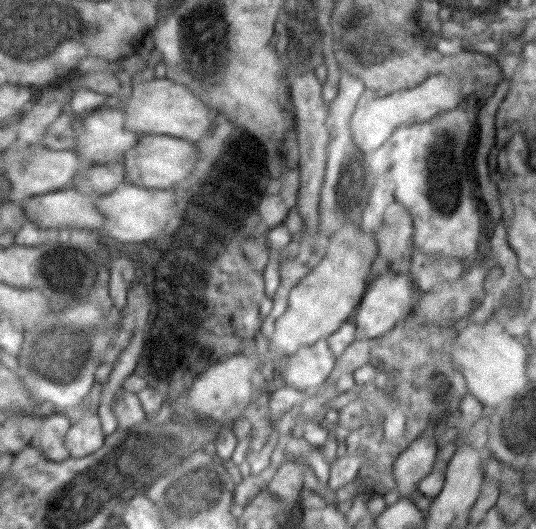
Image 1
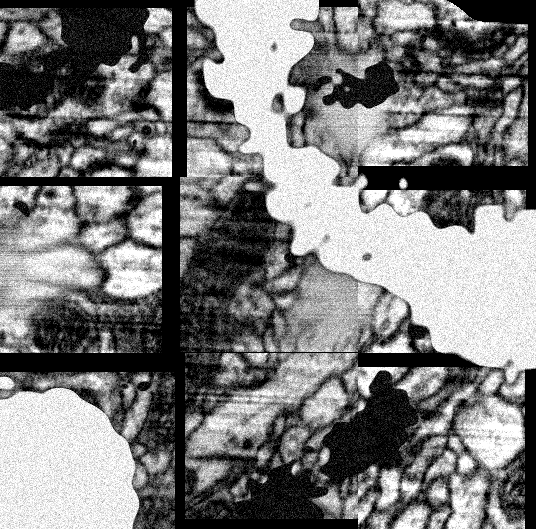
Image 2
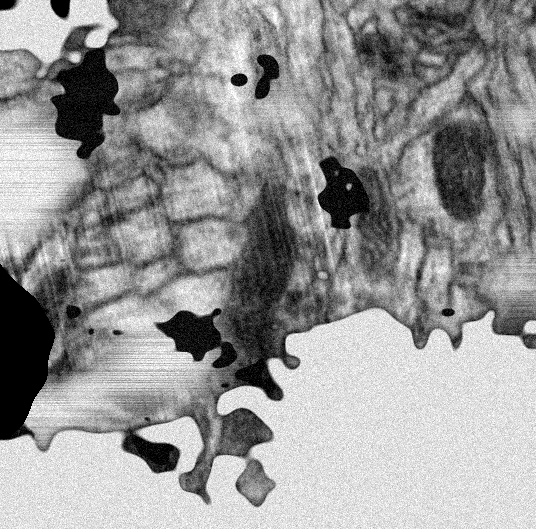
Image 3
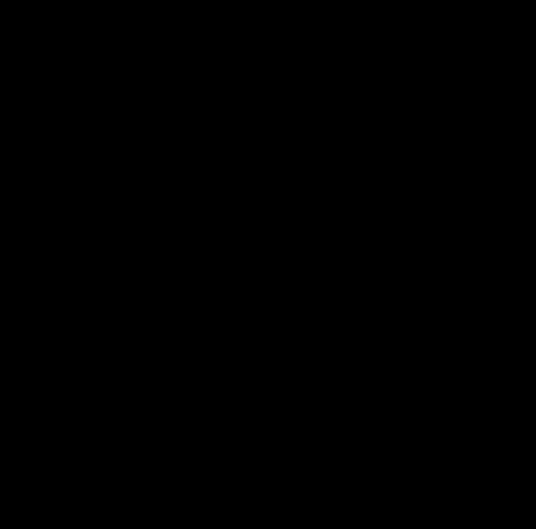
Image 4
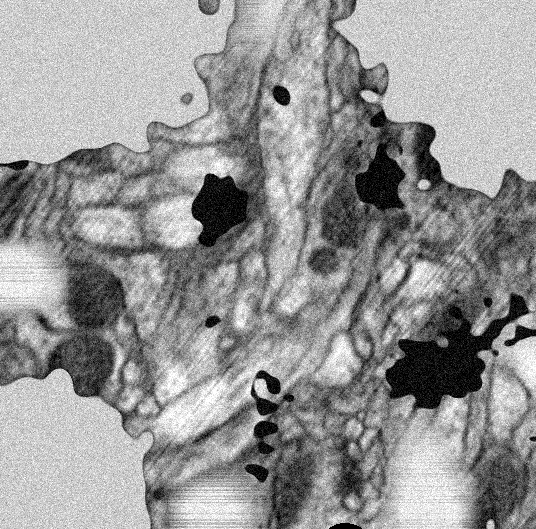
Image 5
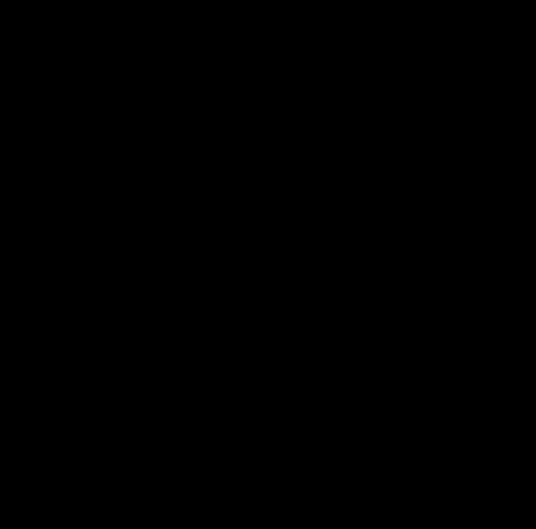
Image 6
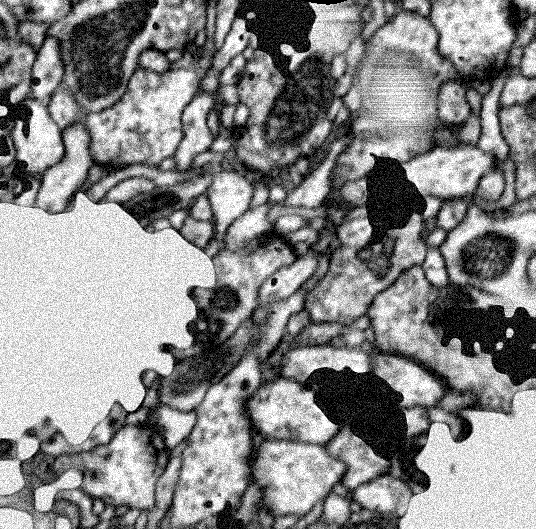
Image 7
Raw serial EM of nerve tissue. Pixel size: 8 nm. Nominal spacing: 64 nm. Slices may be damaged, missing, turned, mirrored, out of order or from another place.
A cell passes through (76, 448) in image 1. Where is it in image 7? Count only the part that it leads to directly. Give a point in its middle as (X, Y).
(490, 189)

